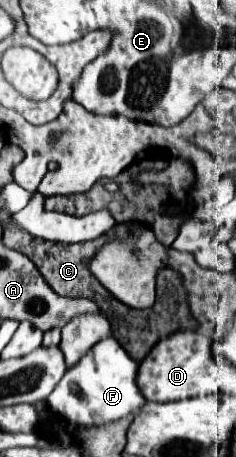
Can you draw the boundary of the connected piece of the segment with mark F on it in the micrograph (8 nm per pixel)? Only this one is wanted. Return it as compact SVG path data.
M109 336L97 342L75 366L71 366L49 396L49 408L63 420L83 426L99 426L137 412L145 398L137 388L137 362L127 356L121 344Z

